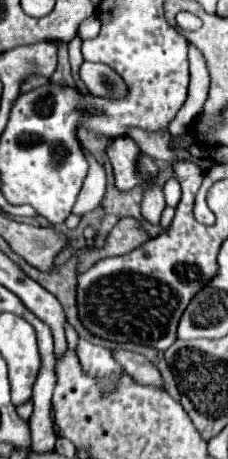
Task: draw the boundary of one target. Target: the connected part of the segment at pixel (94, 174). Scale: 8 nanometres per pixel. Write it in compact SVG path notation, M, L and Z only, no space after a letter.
M86 152L86 158L90 162L90 172L84 180L84 186L78 194L78 200L74 204L74 214L76 216L84 216L86 212L94 210L102 198L104 198L104 192L106 192L106 174L104 174L104 168Z

